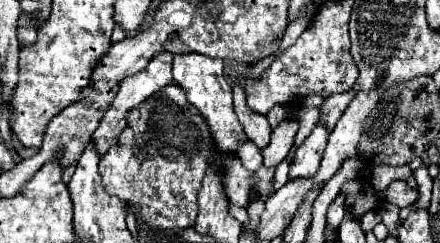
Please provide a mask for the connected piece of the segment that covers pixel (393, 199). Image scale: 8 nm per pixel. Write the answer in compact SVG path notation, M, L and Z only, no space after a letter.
M393 181L393 183L387 187L387 193L385 193L385 197L383 197L383 201L393 203L393 205L397 205L399 209L403 209L403 207L407 207L407 205L413 205L417 199L419 199L419 191L417 191L417 189L411 189L405 181Z

